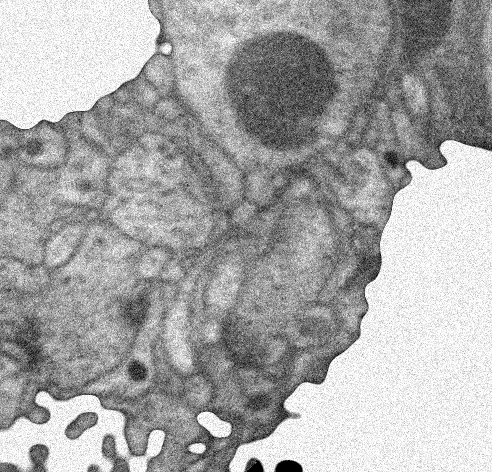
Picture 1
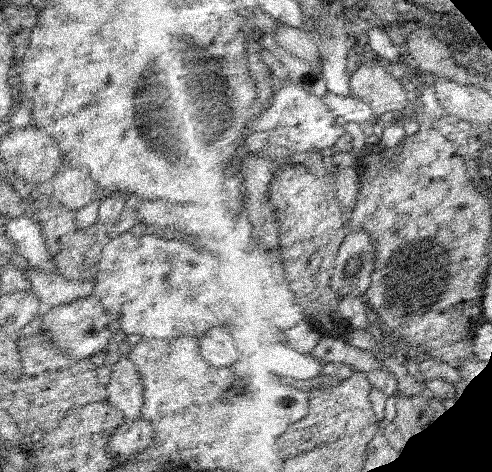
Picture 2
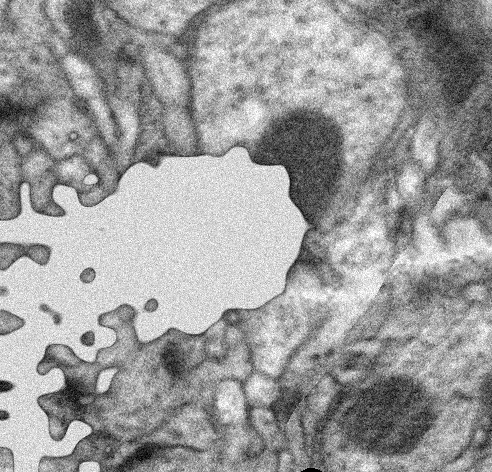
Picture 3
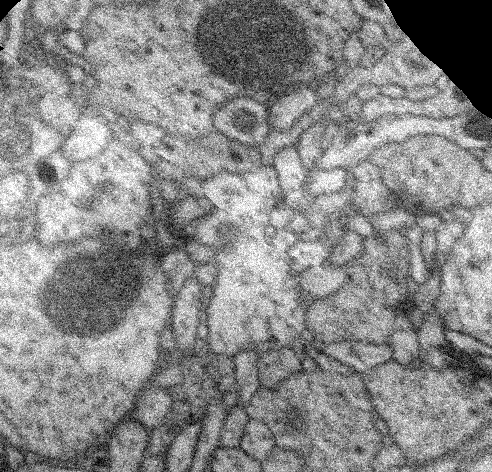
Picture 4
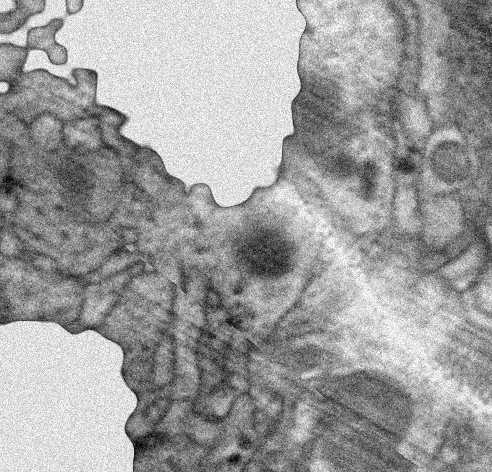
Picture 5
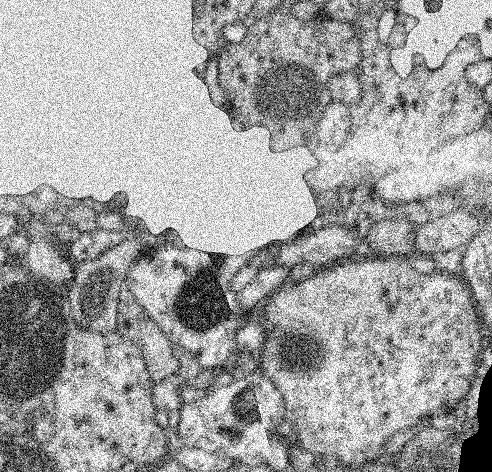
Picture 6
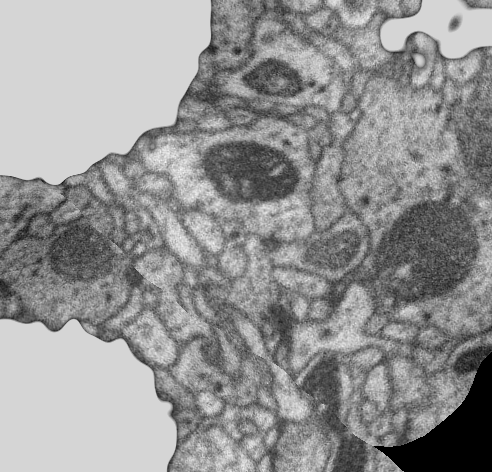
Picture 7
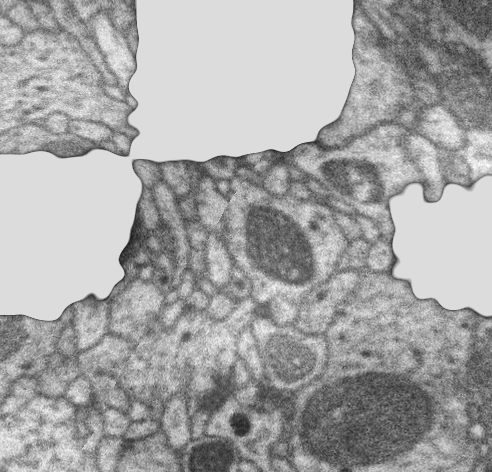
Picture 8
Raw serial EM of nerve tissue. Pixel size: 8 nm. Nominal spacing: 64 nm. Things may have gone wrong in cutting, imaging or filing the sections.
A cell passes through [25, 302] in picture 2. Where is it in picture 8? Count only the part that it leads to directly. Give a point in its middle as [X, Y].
[86, 129]

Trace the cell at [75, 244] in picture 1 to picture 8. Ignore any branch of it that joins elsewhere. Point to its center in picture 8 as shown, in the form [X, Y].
[93, 318]

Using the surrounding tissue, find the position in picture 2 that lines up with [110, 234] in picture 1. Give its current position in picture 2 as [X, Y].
[157, 349]

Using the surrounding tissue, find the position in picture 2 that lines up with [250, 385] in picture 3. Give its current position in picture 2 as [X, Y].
[291, 339]

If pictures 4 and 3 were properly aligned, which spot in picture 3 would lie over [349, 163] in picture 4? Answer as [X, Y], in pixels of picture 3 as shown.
[225, 433]

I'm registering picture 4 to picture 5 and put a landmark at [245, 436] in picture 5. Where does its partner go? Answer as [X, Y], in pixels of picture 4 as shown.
[345, 139]

